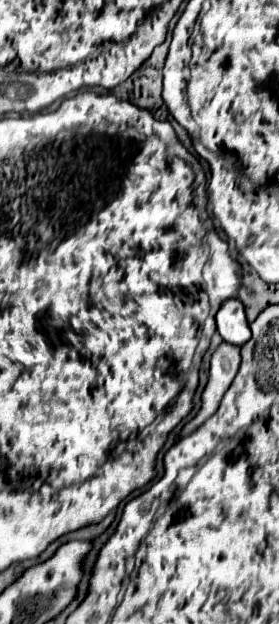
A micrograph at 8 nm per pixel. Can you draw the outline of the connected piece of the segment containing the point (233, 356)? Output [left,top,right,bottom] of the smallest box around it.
[180,342,240,438]

